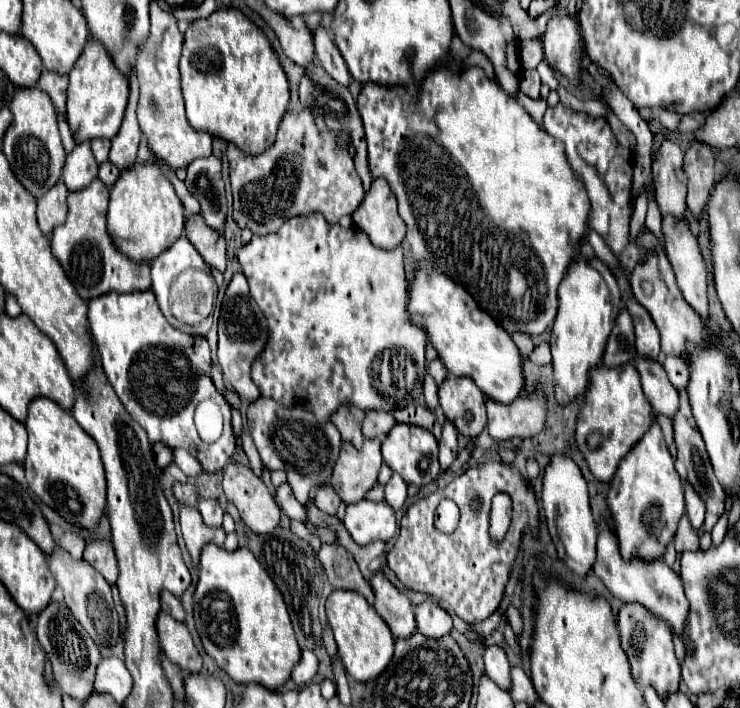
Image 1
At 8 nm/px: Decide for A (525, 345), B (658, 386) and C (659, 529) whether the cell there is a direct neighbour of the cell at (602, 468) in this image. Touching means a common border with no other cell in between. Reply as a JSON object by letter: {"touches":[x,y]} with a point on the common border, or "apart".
{"A":"apart","B":{"touches":[642,387]},"C":{"touches":[630,449]}}

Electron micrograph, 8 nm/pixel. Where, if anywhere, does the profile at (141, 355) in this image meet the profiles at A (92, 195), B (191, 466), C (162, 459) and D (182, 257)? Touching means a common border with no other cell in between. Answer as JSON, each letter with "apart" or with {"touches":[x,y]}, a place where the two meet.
{"A":{"touches":[118,292]},"B":{"touches":[191,455]},"C":{"touches":[164,444]},"D":{"touches":[164,315]}}

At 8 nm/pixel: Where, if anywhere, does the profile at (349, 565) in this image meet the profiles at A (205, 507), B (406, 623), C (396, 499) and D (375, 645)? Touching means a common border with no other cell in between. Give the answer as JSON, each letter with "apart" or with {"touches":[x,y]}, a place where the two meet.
{"A":"apart","B":{"touches":[371,587]},"C":"apart","D":{"touches":[354,591]}}

